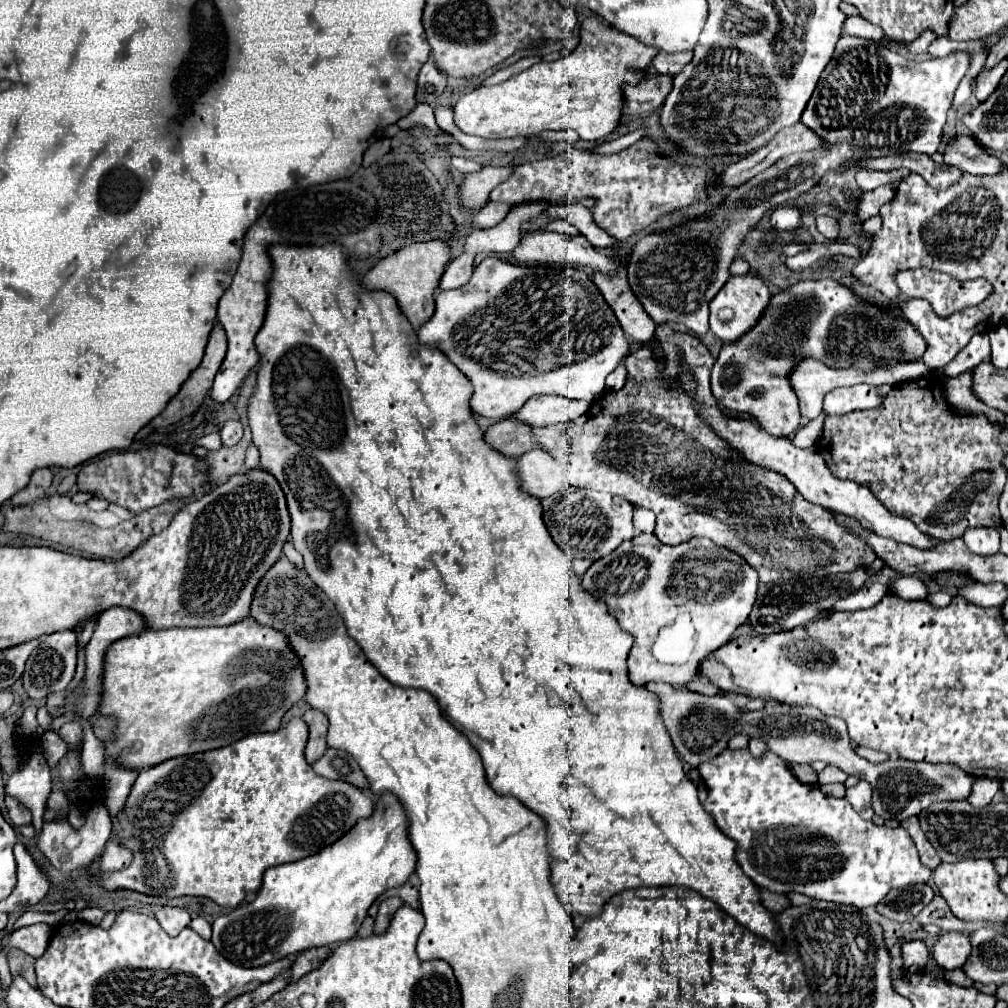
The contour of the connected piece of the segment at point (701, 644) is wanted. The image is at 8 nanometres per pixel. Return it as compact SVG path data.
M659 541L657 547L637 547L633 555L619 555L619 551L613 551L597 559L585 571L581 579L583 589L595 595L599 601L605 601L609 615L617 619L623 631L635 637L627 657L629 679L633 685L645 687L651 681L685 685L699 679L701 661L723 647L731 639L733 631L747 621L757 595L757 571L747 563L741 563L741 557L737 555L737 579L733 579L735 575L729 575L729 555L733 555L733 551L711 543L701 553L701 561L691 561L691 557L697 557L697 553L683 555L681 545L671 547Z

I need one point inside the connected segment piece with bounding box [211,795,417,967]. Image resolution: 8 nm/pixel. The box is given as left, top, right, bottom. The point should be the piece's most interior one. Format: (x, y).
(322, 900)

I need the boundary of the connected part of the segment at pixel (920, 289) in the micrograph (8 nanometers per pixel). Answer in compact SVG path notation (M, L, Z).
M909 269L909 271L901 271L897 275L897 285L901 287L901 299L911 299L911 297L919 297L919 299L927 299L935 313L941 317L947 317L955 311L961 311L965 307L973 307L977 303L981 303L989 293L991 293L991 285L985 279L977 279L977 281L957 281L945 273L933 271L933 269Z

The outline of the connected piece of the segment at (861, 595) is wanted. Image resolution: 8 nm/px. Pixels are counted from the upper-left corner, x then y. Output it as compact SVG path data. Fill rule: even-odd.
M867 583L865 587L861 587L859 591L855 591L853 595L845 597L845 599L839 599L835 603L835 611L857 611L857 609L867 609L867 607L873 607L875 603L881 601L881 597L887 593L887 585L883 583Z

